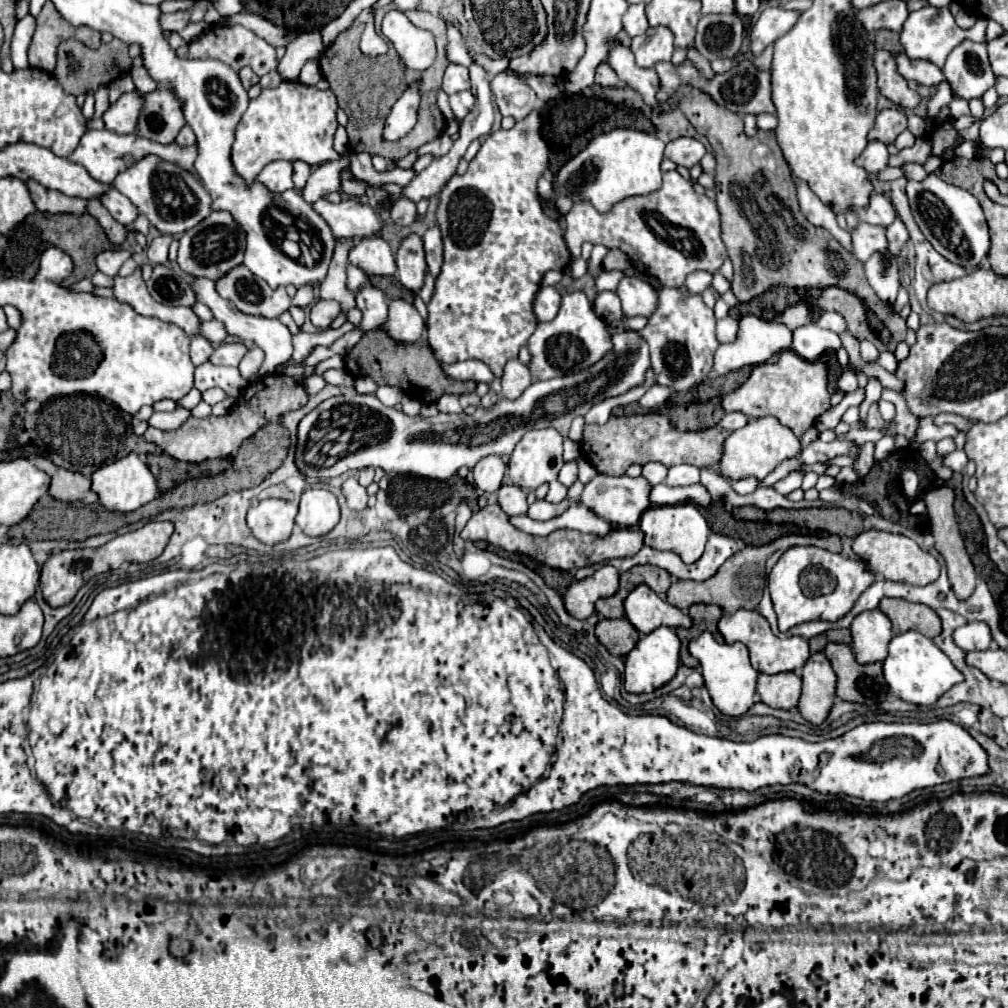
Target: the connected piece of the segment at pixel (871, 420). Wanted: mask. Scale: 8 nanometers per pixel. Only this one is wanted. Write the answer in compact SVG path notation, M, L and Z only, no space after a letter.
M878 402L870 404L866 424L868 424L868 428L882 428L882 426L884 426L884 420L882 420L882 416L880 416L880 412L878 412Z

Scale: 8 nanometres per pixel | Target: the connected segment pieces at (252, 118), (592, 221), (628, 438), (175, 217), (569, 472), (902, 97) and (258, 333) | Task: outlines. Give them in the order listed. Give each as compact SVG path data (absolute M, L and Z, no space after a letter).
M280 82L276 88L262 88L260 96L250 100L248 110L236 126L236 140L232 144L234 172L246 182L254 182L262 168L274 160L302 160L318 166L336 160L340 154L332 148L336 122L336 96L332 90L318 90L300 82Z
M664 172L660 190L646 196L630 196L614 204L608 212L598 212L590 202L576 202L566 214L564 240L574 258L581 256L584 242L622 250L632 266L656 278L662 286L682 286L690 272L716 272L728 258L720 238L720 214L716 202L696 194L692 184L678 172Z
M642 414L642 416L610 416L602 426L584 424L582 454L590 460L600 474L624 476L626 468L632 464L644 466L646 462L660 462L666 468L676 464L694 464L698 468L712 468L722 456L722 446L728 430L714 426L698 432L678 432L670 420L662 414Z
M146 156L130 166L126 172L122 172L114 180L114 188L128 196L138 212L144 214L154 228L170 236L194 228L198 222L202 222L202 218L212 212L210 194L206 194L206 188L190 172L156 156Z
M572 460L572 462L566 462L566 464L562 466L558 480L560 480L564 486L570 488L570 486L576 482L576 474L578 474L578 468L576 468L576 462Z
M876 50L874 66L878 70L878 88L888 100L892 100L902 108L916 108L920 104L922 98L918 96L918 92L910 90L902 74L898 74L892 54L884 50Z
M194 278L192 280L192 290L198 298L198 302L206 304L214 318L220 320L226 328L226 332L230 336L236 336L240 340L248 340L248 342L254 342L260 350L264 350L266 358L268 358L268 366L262 366L260 368L260 376L266 376L270 374L278 364L286 362L286 358L292 354L292 334L288 332L288 328L280 322L280 320L270 320L270 318L262 318L262 316L248 316L248 314L242 314L240 310L236 310L236 306L230 302L230 300L224 300L218 292L216 292L216 282L210 280L210 278Z

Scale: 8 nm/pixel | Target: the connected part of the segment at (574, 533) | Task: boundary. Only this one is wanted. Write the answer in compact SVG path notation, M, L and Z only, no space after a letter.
M498 504L486 506L486 508L478 510L476 514L472 514L468 524L460 532L460 536L464 540L472 540L472 542L482 540L482 542L494 544L506 552L526 554L526 556L530 556L538 562L544 562L556 570L574 570L574 568L598 564L598 562L612 560L612 558L634 556L642 548L642 540L644 540L644 534L640 530L628 530L628 528L616 528L606 536L582 534L578 530L556 530L548 536L532 536L532 534L526 534L526 532L510 526L510 518L502 512L502 508Z

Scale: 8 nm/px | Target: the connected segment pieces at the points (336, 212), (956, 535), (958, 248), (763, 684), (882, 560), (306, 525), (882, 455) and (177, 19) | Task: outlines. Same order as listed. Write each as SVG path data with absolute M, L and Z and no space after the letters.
M320 198L312 204L314 212L326 220L336 238L364 238L372 232L382 230L380 214L358 200L342 200L340 204L332 204L326 198Z
M948 486L936 488L936 490L926 494L924 502L926 502L926 508L928 508L928 518L930 518L930 526L932 526L932 536L936 540L936 550L946 560L948 578L950 578L950 584L954 588L954 594L956 594L958 600L966 600L966 598L972 596L972 592L976 588L976 570L974 570L972 560L970 560L970 556L968 556L968 552L964 548L964 540L962 540L962 534L960 534L958 524L956 524L954 490L948 488Z
M930 172L922 182L908 180L906 194L910 200L912 216L934 250L938 250L946 260L962 264L966 272L972 272L984 262L990 250L990 236L984 212L970 192L948 184L938 174Z
M780 672L780 674L760 674L756 692L760 700L772 708L794 708L800 700L802 680L796 672Z
M866 530L854 538L854 552L866 562L868 570L882 574L886 580L906 582L914 586L926 586L940 576L940 564L934 556L924 552L912 538L902 534L890 534L880 530Z
M310 488L302 494L296 524L308 536L328 534L340 520L340 506L336 496L326 488Z
M884 436L875 442L874 459L876 462L886 459L895 451L895 438L892 436Z
M178 10L172 14L160 14L160 26L166 32L174 32L174 30L180 32L188 22L190 22L190 12L184 12L184 10Z

